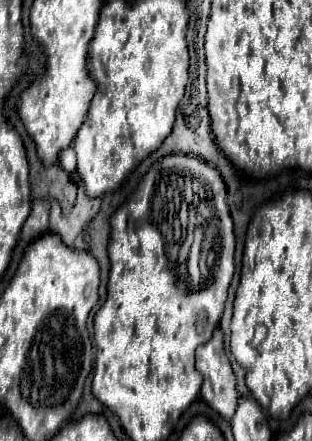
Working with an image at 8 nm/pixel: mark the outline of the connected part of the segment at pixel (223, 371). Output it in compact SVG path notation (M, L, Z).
M215 328L213 338L197 350L197 368L203 376L201 398L225 420L231 420L237 408L239 392L233 368L225 354L221 328Z

